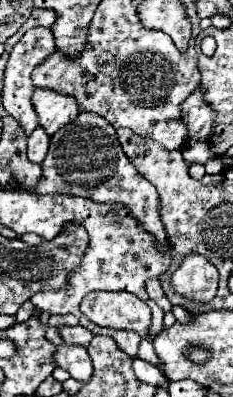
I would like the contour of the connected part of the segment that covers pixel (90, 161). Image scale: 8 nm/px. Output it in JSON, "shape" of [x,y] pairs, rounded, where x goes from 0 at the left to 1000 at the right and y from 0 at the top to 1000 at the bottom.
{"shape":[[[339,285],[330,300],[262,320],[227,345],[185,406],[185,446],[133,486],[296,486],[373,496],[425,511],[528,511],[571,526],[571,542],[597,552],[605,572],[657,587],[682,607],[717,597],[700,557],[682,552],[682,491],[631,451],[614,451],[562,401],[519,375],[494,325],[408,285]]]}

